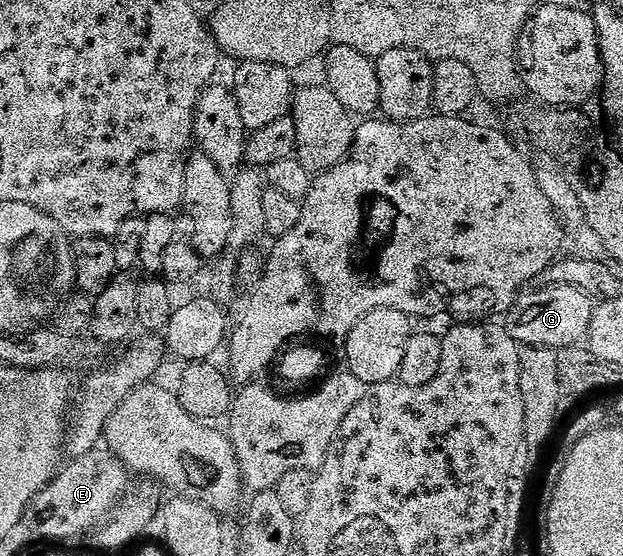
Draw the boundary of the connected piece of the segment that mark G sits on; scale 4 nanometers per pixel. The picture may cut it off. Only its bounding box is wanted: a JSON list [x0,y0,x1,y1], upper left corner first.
[506,286,593,347]

